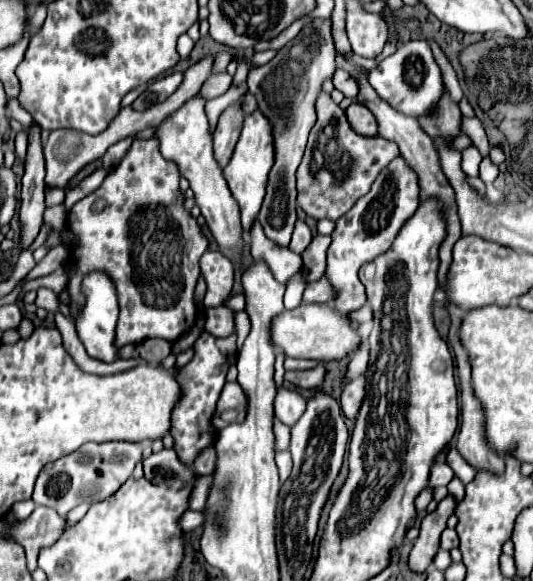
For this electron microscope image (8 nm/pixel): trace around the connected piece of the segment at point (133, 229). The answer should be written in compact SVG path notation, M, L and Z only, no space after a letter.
M157 138L151 140L133 140L125 158L111 170L103 184L79 200L69 216L67 230L77 238L73 248L75 274L67 282L69 298L77 310L81 308L85 296L81 294L81 280L91 270L105 270L113 280L119 296L119 322L117 322L117 346L139 344L147 338L177 340L183 330L189 330L195 324L195 284L199 278L199 258L209 246L207 236L203 234L197 220L183 208L183 194L179 190L179 168L173 160L167 160L159 152Z

